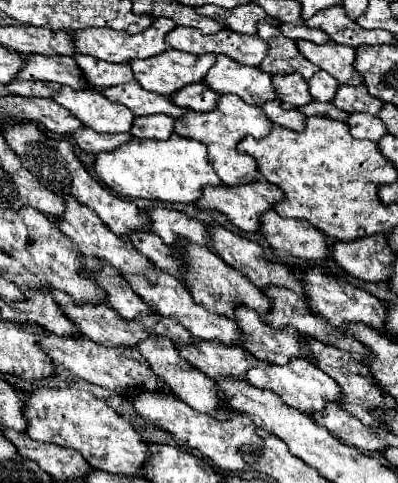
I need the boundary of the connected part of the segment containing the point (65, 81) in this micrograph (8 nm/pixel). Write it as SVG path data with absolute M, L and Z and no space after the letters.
M27 56L27 64L21 70L23 80L41 80L41 82L55 82L61 86L71 86L75 90L87 90L87 80L83 80L83 72L69 56Z

